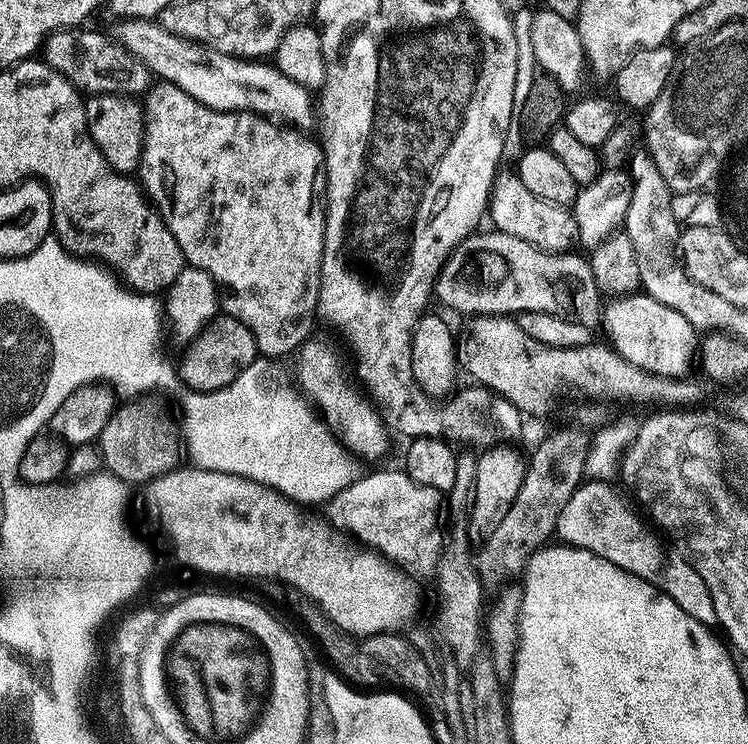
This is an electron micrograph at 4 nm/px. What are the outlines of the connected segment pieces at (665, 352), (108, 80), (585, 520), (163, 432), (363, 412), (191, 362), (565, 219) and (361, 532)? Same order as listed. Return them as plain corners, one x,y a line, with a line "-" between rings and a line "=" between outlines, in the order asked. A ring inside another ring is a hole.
620,294
609,300
602,308
602,329
619,356
654,374
689,375
688,367
698,356
698,332
678,310
670,310
670,306
647,294
=
61,30
51,32
42,45
42,59
45,64
58,70
67,80
84,94
99,94
101,92
118,92
121,94
147,93
153,83
154,75
151,69
139,60
133,52
128,52
126,46
111,35
103,36
100,32
80,32
84,30
=
589,479
581,483
568,503
566,528
567,543
573,548
585,548
650,582
658,590
665,592
690,618
709,626
718,625
718,610
714,610
714,598
710,596
710,586
702,578
691,559
683,560
680,556
671,556
660,545
660,540
640,521
640,516
612,489
611,483
=
142,403
117,407
110,422
102,426
102,434
98,441
98,451
103,467
119,480
129,486
147,485
148,481
172,471
182,460
182,440
178,428
164,416
143,408
=
309,338
300,345
298,357
300,365
296,372
300,375
299,387
303,395
314,405
325,424
334,433
337,440
347,451
357,458
365,456
368,460
376,460
388,452
388,432
386,421
378,411
377,405
368,401
358,389
352,385
340,356
332,344
324,340
=
227,314
217,315
216,319
203,328
193,340
187,341
184,357
178,360
179,379
189,389
196,392
213,392
219,388
225,388
237,383
240,377
245,375
255,365
258,359
256,339
254,334
242,322
=
510,168
497,171
489,196
488,218
489,221
492,220
491,225
497,231
521,238
546,252
567,251
577,239
571,211
563,205
548,203
544,199
534,197
534,194
523,186
520,176
=
407,471
361,475
359,480
343,488
333,500
327,501
327,508
326,520
332,528
341,533
349,532
344,534
405,570
432,570
440,561
442,494
432,486
422,486
414,482
414,478
410,478

